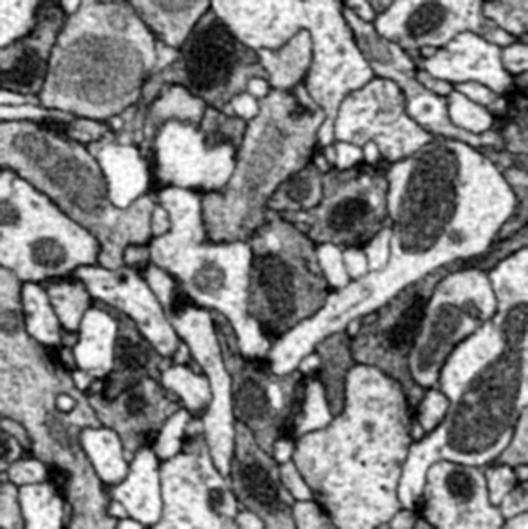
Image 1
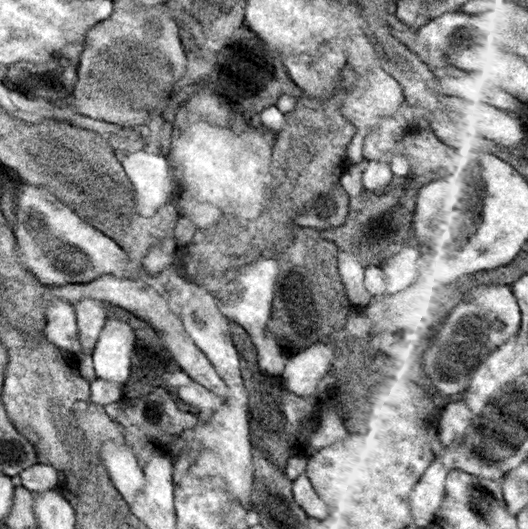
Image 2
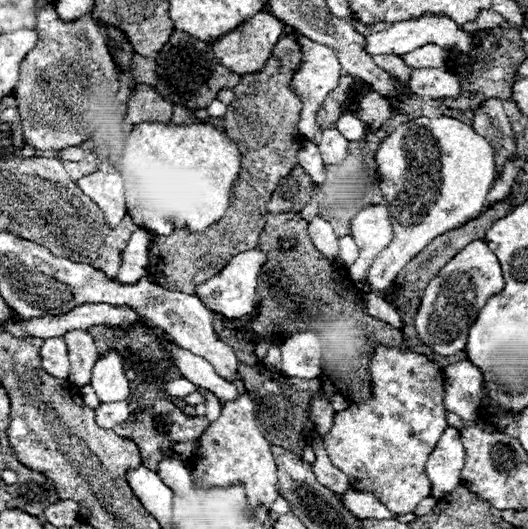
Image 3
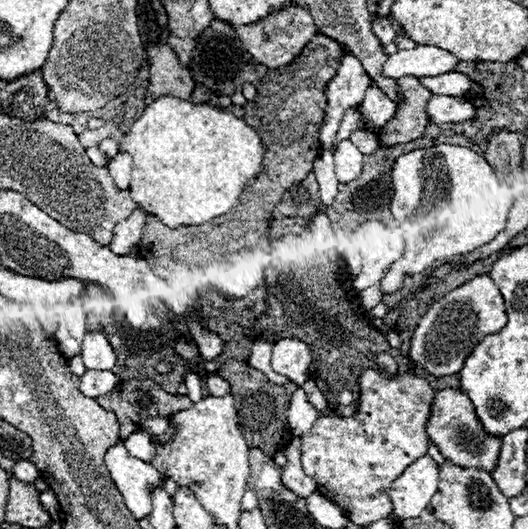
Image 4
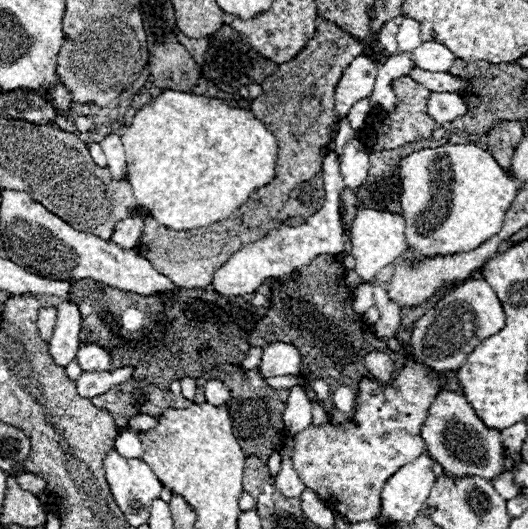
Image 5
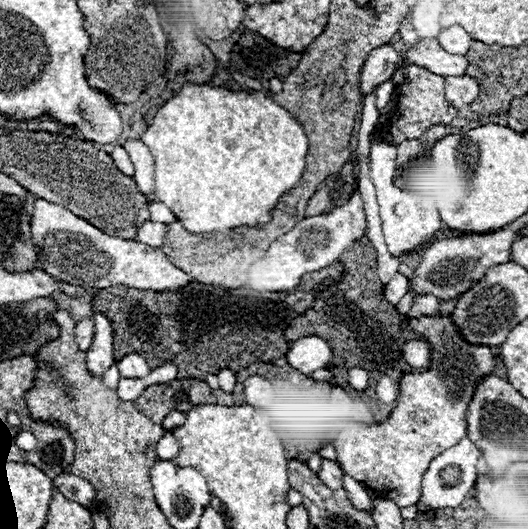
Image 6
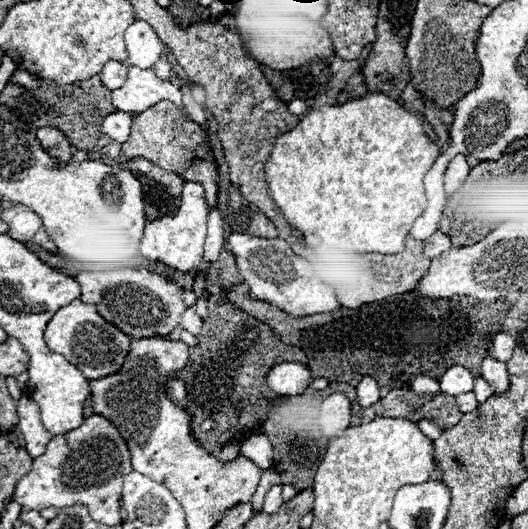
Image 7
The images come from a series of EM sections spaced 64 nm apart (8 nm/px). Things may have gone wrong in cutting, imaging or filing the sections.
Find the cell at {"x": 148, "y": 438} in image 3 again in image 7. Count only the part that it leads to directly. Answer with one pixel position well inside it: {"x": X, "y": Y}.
{"x": 403, "y": 403}

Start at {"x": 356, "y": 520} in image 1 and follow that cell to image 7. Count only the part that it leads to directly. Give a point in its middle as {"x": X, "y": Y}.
{"x": 136, "y": 400}

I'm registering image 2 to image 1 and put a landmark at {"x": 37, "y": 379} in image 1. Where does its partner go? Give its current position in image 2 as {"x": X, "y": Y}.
{"x": 54, "y": 385}

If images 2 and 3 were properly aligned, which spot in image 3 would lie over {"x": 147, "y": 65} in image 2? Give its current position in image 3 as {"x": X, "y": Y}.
{"x": 83, "y": 86}

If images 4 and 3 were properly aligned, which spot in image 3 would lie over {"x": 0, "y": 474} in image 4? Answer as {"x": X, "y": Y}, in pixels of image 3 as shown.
{"x": 33, "y": 520}

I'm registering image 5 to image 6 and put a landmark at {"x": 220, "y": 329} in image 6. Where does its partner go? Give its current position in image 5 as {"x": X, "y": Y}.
{"x": 185, "y": 331}

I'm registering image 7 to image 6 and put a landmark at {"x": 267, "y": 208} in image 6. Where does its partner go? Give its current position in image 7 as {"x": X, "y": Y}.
{"x": 315, "y": 229}

